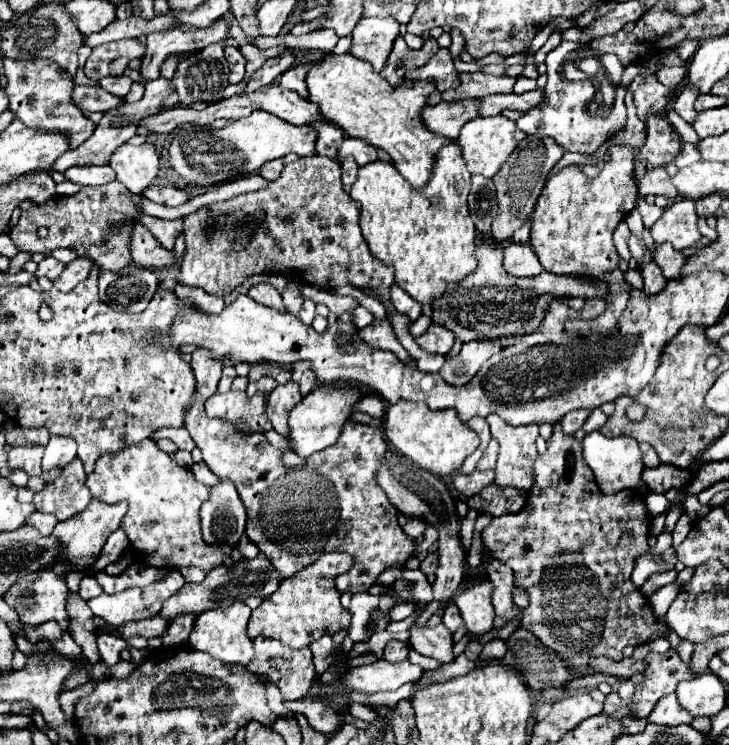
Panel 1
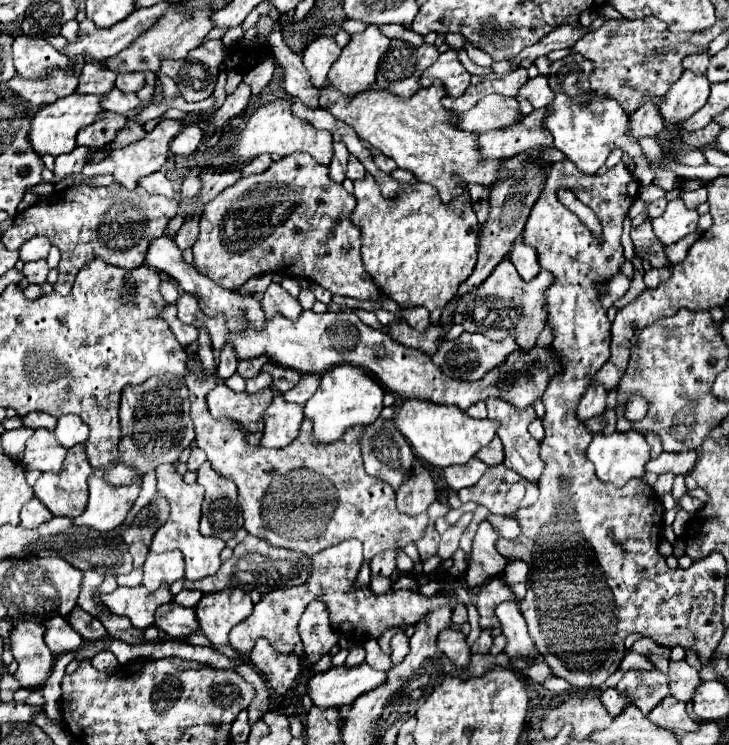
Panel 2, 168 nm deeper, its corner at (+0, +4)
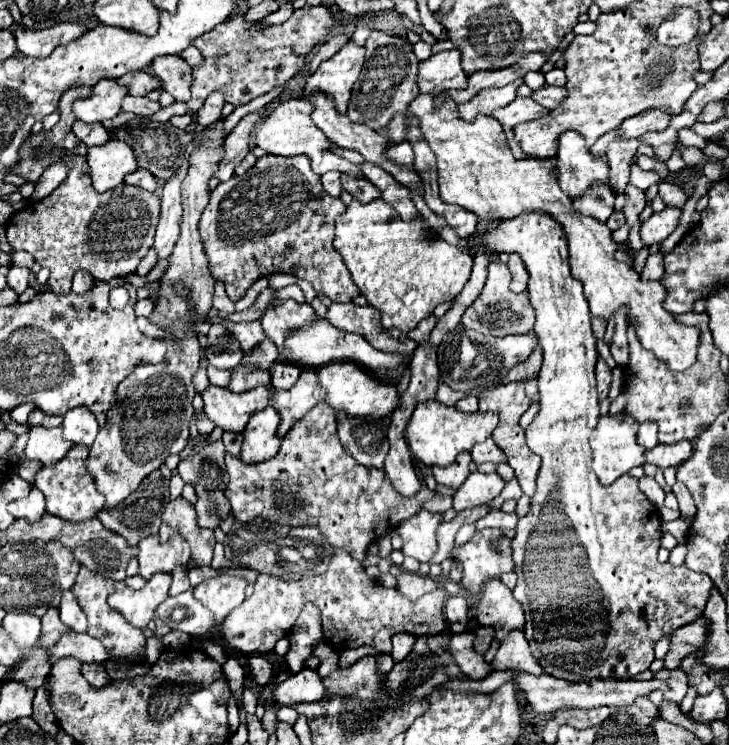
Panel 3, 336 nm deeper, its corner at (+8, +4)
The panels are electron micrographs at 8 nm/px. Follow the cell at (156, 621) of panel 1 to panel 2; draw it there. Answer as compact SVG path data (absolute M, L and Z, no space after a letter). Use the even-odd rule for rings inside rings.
M168 602L156 610L154 626L164 634L168 634L170 638L184 640L198 630L196 612L194 608L184 608L178 606L176 602Z

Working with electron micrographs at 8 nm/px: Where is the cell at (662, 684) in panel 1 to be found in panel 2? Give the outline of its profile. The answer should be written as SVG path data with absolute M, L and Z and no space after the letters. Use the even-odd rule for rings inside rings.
M686 660L670 662L668 678L670 678L670 694L682 702L690 702L694 696L694 690L702 682L698 678L698 672Z

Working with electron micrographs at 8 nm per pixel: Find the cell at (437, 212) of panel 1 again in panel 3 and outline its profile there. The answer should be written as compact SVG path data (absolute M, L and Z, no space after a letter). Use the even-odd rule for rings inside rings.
M382 198L370 204L352 200L348 210L336 220L334 246L360 294L380 312L382 326L400 330L402 342L438 304L454 300L472 272L472 256L468 252L446 244L442 238L430 238L424 220L400 220L398 212Z

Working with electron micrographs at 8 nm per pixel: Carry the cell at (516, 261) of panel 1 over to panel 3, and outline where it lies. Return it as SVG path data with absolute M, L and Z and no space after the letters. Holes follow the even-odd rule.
M510 254L510 260L508 260L508 266L510 266L510 272L512 272L512 284L510 284L510 290L512 292L524 292L528 288L528 272L520 260L520 256L516 254Z

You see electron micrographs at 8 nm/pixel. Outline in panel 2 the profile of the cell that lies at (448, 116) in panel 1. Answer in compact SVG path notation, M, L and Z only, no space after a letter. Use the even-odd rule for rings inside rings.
M490 94L478 100L478 104L468 112L458 114L454 124L466 132L482 132L504 128L504 124L512 124L512 120L520 120L516 98Z

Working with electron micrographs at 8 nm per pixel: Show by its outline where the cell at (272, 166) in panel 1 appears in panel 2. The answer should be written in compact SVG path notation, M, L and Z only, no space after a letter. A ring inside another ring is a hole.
M262 154L262 156L256 156L252 162L248 162L244 168L242 168L242 174L244 176L250 176L250 174L260 174L260 172L266 172L272 164L272 158L268 154Z

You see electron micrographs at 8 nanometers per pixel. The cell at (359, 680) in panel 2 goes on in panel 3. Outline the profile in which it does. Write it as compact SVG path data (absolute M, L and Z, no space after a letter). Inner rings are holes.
M304 668L302 672L292 674L284 682L280 682L272 694L272 700L278 706L294 706L300 702L318 702L324 698L328 698L328 694L324 692L322 678L318 676L316 670L310 670L310 668Z

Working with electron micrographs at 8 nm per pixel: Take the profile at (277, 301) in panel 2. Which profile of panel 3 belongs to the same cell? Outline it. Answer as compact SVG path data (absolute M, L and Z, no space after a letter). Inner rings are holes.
M286 300L276 308L266 310L266 314L260 318L266 336L278 346L280 354L284 354L284 340L292 330L298 330L316 320L318 316L310 304L298 304L294 300Z

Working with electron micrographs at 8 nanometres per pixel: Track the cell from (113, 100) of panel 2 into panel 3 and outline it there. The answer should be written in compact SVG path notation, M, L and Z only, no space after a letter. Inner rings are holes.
M126 96L126 98L124 98L124 104L122 104L122 110L148 118L148 116L154 116L156 112L160 112L162 106L160 106L160 102L152 102L152 100L148 100L148 98Z

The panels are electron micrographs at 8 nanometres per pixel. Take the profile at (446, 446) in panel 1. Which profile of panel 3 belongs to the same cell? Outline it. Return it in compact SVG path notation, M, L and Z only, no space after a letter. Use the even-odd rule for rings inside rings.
M424 402L418 404L408 428L406 428L406 442L416 460L426 466L448 466L456 460L456 456L464 450L470 450L474 444L484 442L492 436L494 428L498 426L498 416L494 412L474 412L466 414L456 410L454 406L444 406L440 402Z

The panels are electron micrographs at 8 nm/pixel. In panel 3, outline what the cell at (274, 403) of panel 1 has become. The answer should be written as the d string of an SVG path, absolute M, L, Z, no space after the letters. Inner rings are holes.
M268 406L264 412L252 414L248 426L242 432L242 450L240 450L242 462L256 464L276 456L280 448L276 424L280 424L280 418L276 416L276 410L272 406Z

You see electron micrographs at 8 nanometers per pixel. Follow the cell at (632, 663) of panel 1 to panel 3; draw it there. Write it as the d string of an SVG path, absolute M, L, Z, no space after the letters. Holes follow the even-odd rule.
M700 616L698 620L690 622L690 624L682 626L682 628L678 628L672 634L672 644L670 644L670 650L668 650L666 658L664 658L664 666L670 668L670 670L674 670L676 666L680 666L680 662L688 654L692 654L692 652L696 652L696 650L700 650L700 648L706 646L708 634L710 634L708 620L704 616Z

